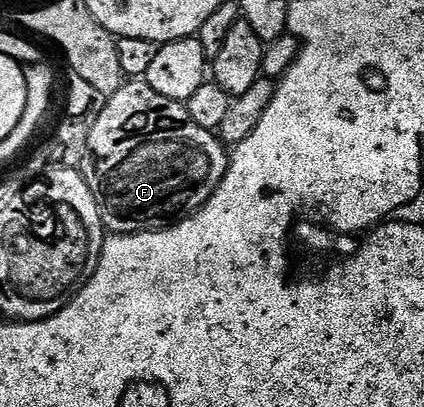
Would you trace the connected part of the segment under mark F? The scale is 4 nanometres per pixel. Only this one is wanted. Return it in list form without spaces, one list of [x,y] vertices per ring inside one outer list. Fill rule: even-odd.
[[[132,78],[124,83],[114,95],[105,99],[104,108],[86,133],[86,139],[82,144],[83,156],[84,164],[82,163],[82,171],[84,181],[86,182],[86,186],[90,186],[90,194],[96,196],[98,210],[100,211],[100,221],[104,223],[105,229],[109,233],[131,234],[134,232],[147,232],[149,230],[166,228],[170,224],[180,223],[187,216],[191,216],[193,212],[197,212],[214,194],[214,190],[218,190],[218,186],[228,169],[230,152],[225,145],[221,144],[220,137],[216,132],[211,132],[202,126],[198,126],[198,122],[194,122],[194,118],[190,118],[187,107],[181,101],[171,100],[162,94],[158,94],[158,90],[154,90],[143,79]]]

